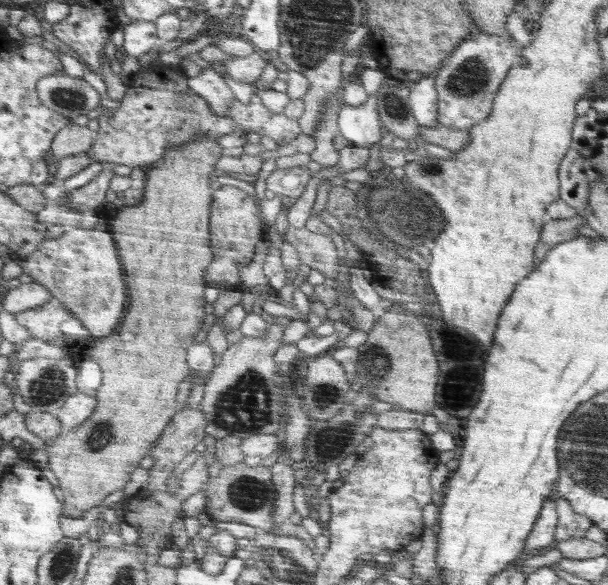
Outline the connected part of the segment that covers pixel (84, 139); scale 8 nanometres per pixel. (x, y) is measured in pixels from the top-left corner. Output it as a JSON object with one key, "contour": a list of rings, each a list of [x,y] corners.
{"contour":[[[70,124],[53,140],[52,150],[56,161],[87,152],[93,145],[94,136],[87,127]]]}

